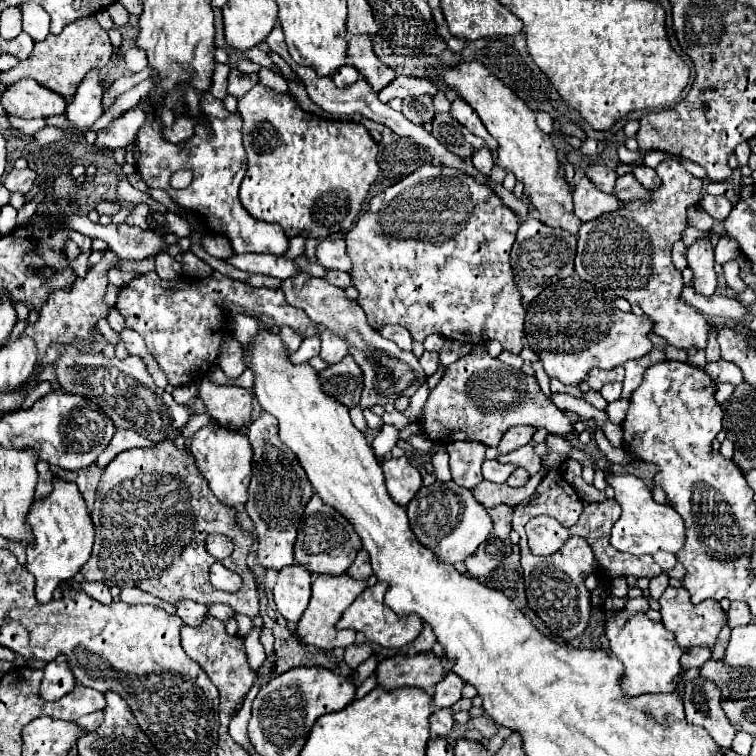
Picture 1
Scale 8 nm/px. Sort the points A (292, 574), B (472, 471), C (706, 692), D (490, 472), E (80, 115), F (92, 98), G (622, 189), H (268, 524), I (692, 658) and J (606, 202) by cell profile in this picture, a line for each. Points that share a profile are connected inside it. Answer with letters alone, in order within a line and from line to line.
A
B
C
D
E F
G
H
I
J

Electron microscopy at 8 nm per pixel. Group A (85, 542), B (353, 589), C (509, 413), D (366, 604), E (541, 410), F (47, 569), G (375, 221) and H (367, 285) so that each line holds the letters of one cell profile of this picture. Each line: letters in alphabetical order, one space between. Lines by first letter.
A F
B
C E
D
G H

